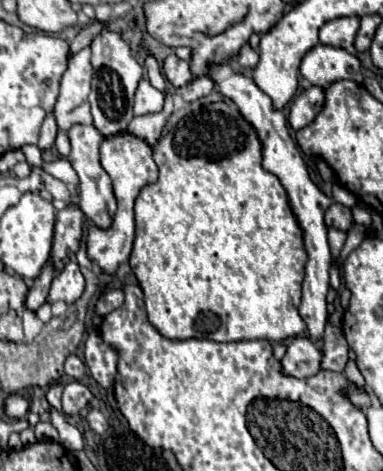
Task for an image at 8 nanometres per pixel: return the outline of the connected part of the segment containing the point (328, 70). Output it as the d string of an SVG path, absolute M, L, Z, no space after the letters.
M317 43L311 51L305 53L299 71L311 85L319 87L329 87L341 79L351 79L357 83L363 81L361 65L355 55L323 43Z

